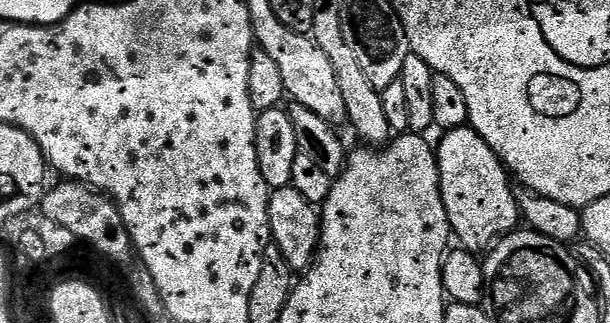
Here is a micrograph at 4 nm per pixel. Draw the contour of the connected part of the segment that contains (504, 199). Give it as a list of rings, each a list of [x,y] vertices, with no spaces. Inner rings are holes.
[[[460,126],[457,130],[447,131],[441,138],[444,139],[441,140],[440,146],[435,147],[436,163],[440,177],[442,204],[446,204],[446,216],[452,225],[455,241],[466,250],[487,251],[497,239],[512,233],[521,225],[522,219],[516,203],[513,179],[504,167],[503,160],[494,152],[494,148],[490,148],[490,144],[486,144],[486,140],[482,140],[482,136],[478,136],[478,132],[471,126]]]

